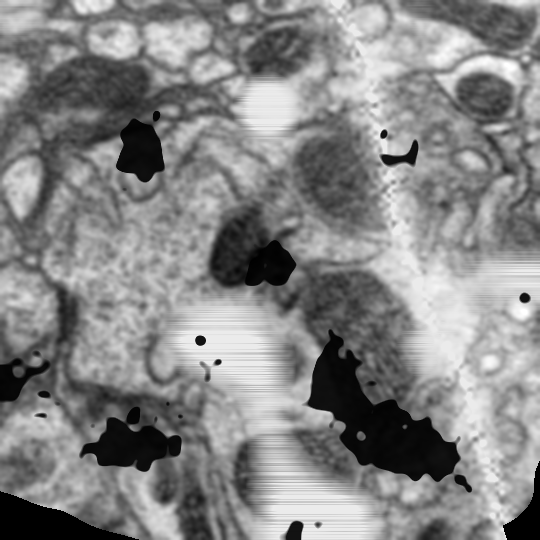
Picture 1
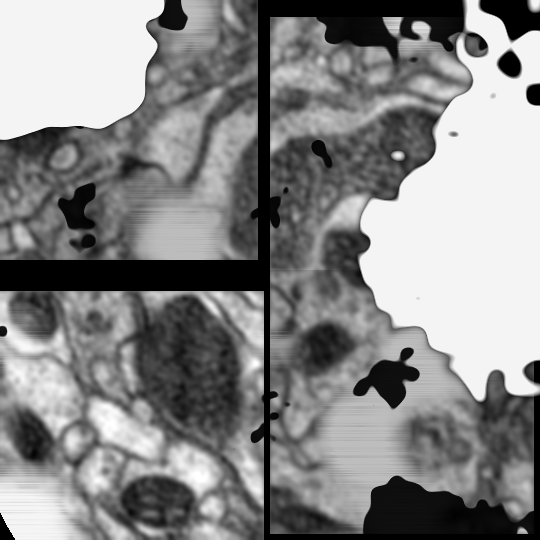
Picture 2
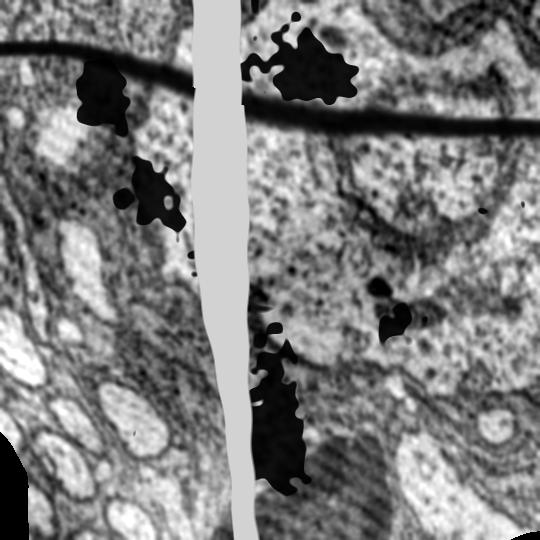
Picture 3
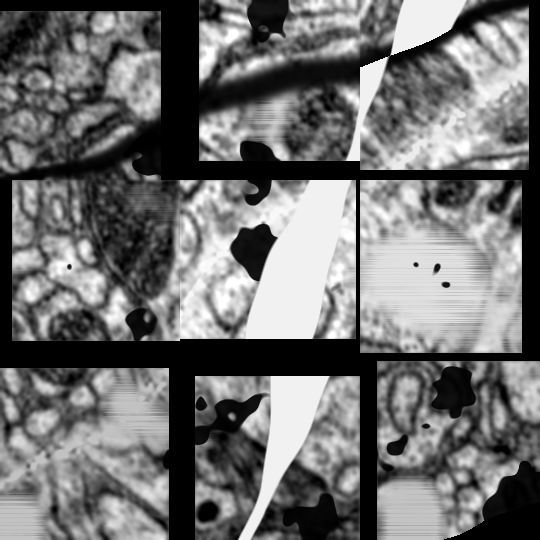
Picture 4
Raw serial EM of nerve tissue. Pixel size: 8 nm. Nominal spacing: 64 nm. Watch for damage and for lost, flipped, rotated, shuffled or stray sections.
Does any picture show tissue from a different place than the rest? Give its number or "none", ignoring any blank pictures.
3

